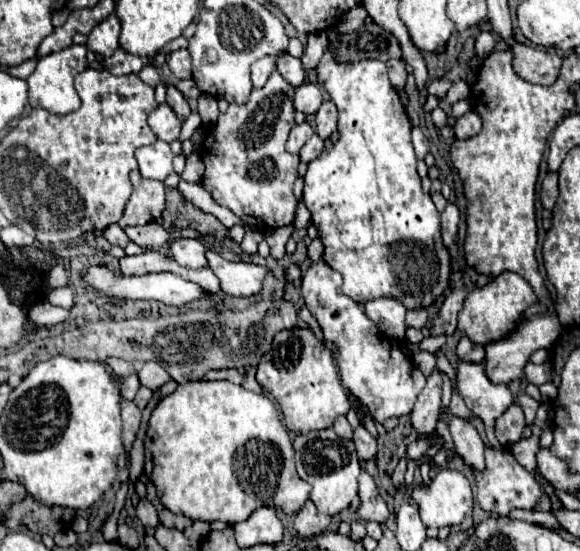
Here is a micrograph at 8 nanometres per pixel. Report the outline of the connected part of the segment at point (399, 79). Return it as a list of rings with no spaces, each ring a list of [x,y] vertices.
[[[389,60],[387,62],[387,68],[389,68],[389,78],[391,78],[391,84],[401,90],[405,86],[405,78],[407,78],[407,72],[405,72],[405,64],[401,60]]]

